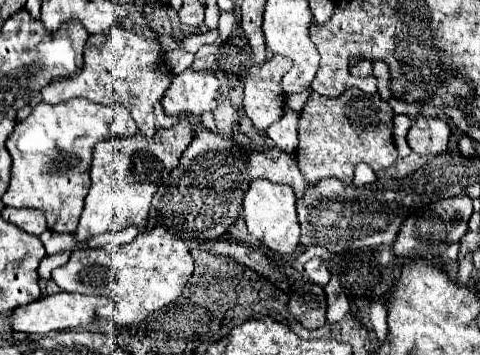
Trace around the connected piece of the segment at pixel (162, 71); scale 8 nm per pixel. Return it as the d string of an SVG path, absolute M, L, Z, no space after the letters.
M114 28L106 46L84 48L84 66L80 74L48 84L42 88L40 96L42 102L48 104L60 104L72 98L86 98L96 104L120 104L132 114L138 130L144 136L152 136L156 132L154 104L162 100L166 88L170 86L170 80L172 74L168 72L162 54L158 54L158 46L152 44L152 38Z

